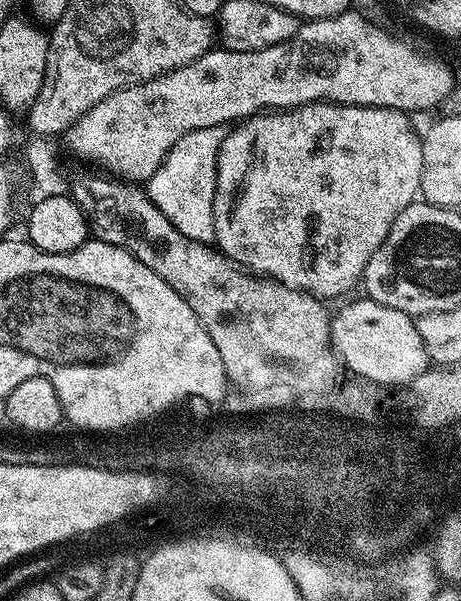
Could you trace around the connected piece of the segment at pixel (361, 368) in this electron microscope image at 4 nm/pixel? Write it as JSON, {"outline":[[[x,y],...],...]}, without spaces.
{"outline":[[[368,298],[360,299],[350,299],[348,301],[350,304],[346,308],[341,308],[335,312],[329,326],[331,347],[339,357],[340,363],[344,367],[346,364],[354,372],[352,374],[354,377],[380,386],[401,386],[415,379],[430,363],[427,350],[423,346],[423,340],[419,338],[416,319],[399,310],[391,310],[391,306],[383,306]]]}

